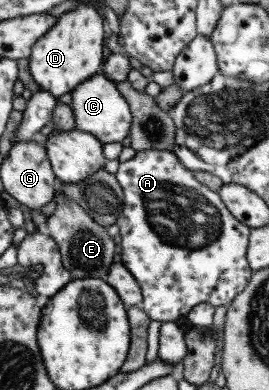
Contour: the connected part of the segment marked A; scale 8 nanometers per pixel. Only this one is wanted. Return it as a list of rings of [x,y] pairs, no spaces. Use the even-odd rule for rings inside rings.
[[[150,149],[135,151],[132,158],[118,163],[117,171],[113,175],[120,185],[123,201],[121,212],[119,213],[119,216],[116,217],[115,222],[119,228],[121,238],[119,253],[120,263],[130,271],[134,280],[138,283],[142,295],[140,306],[142,306],[142,310],[148,315],[148,318],[150,320],[158,320],[161,323],[176,321],[180,316],[186,315],[186,312],[188,312],[190,308],[200,303],[214,305],[214,308],[216,306],[228,307],[234,296],[244,289],[252,274],[252,270],[245,259],[247,238],[250,228],[232,217],[225,208],[225,205],[221,202],[217,192],[200,184],[194,178],[193,171],[182,167],[178,157],[176,157],[172,151]]]

